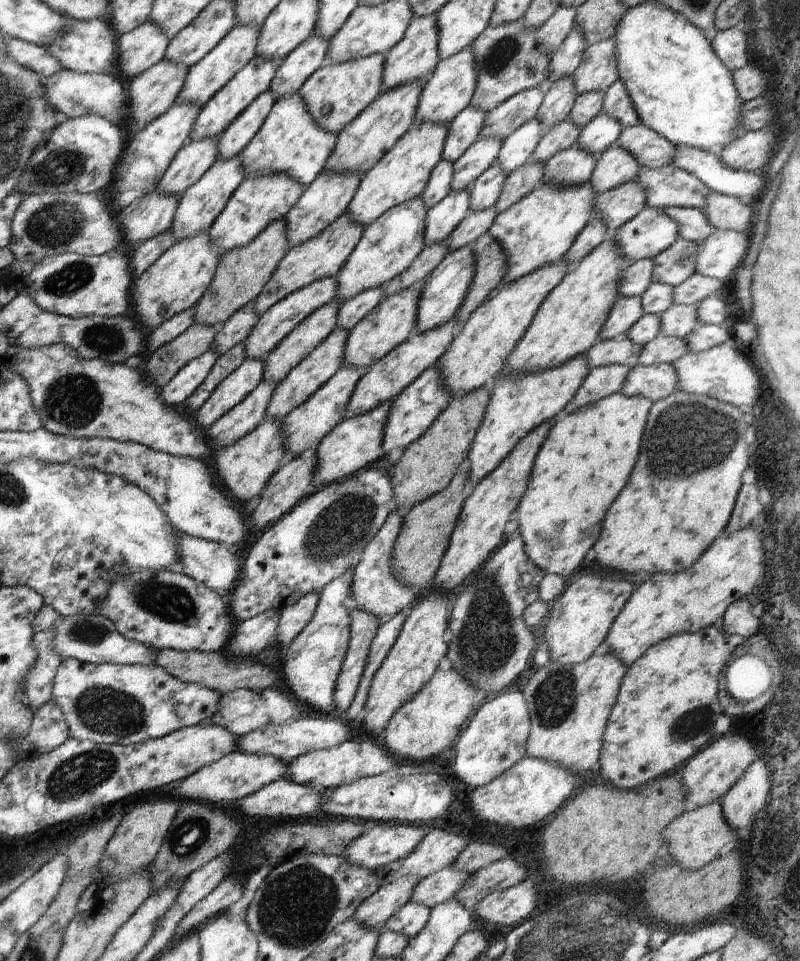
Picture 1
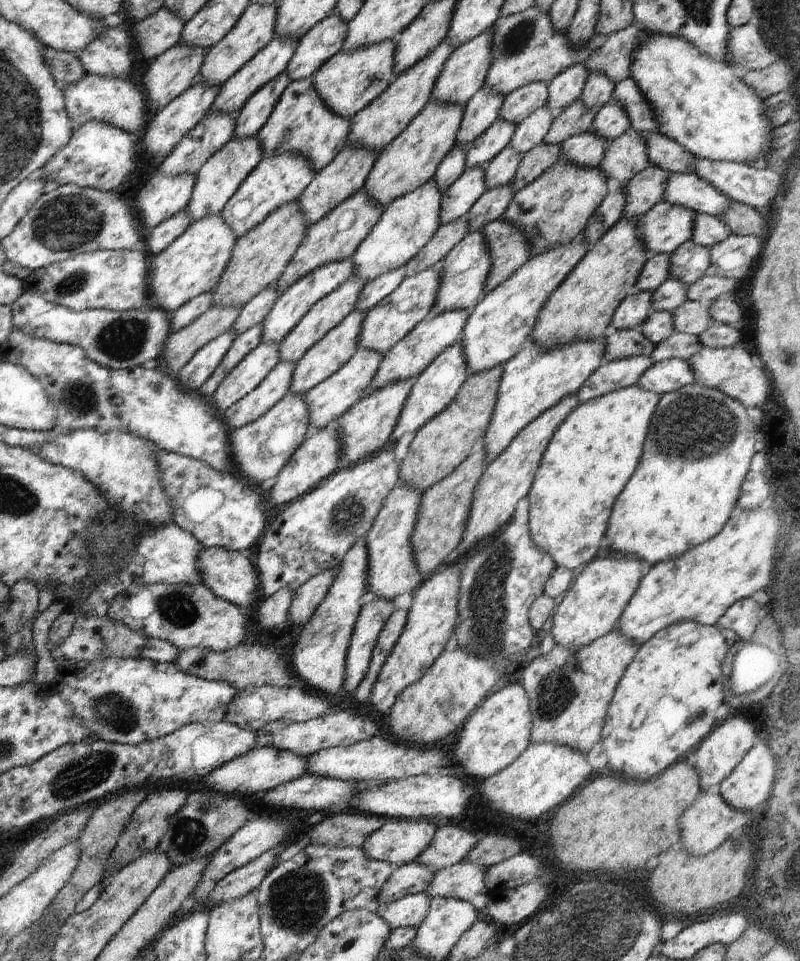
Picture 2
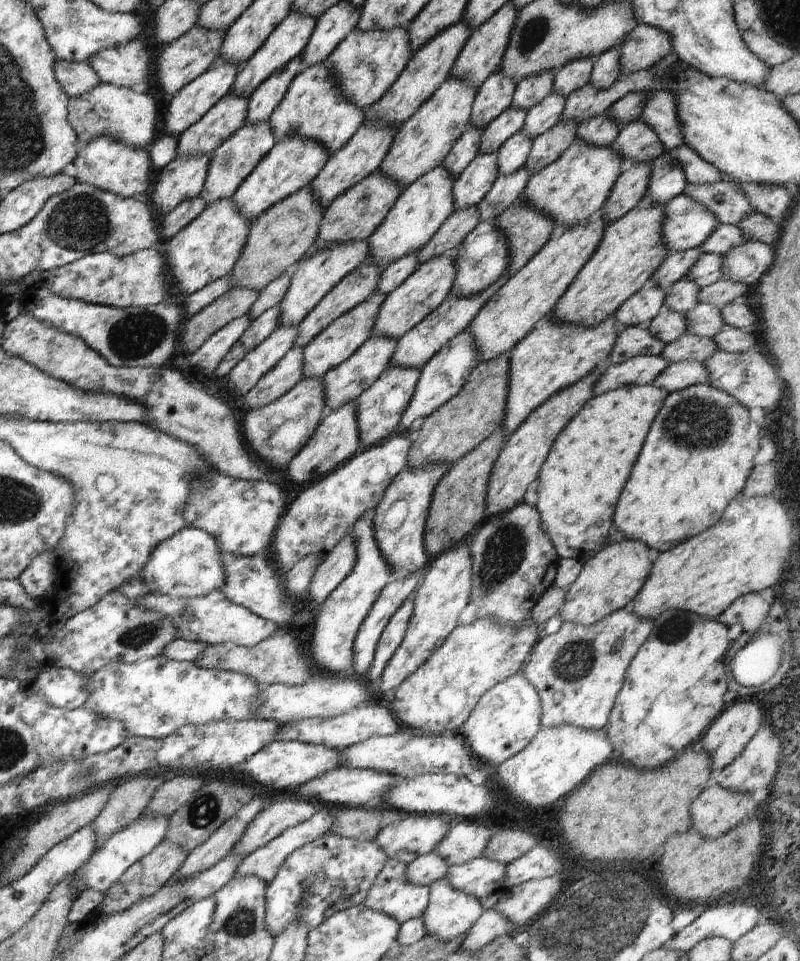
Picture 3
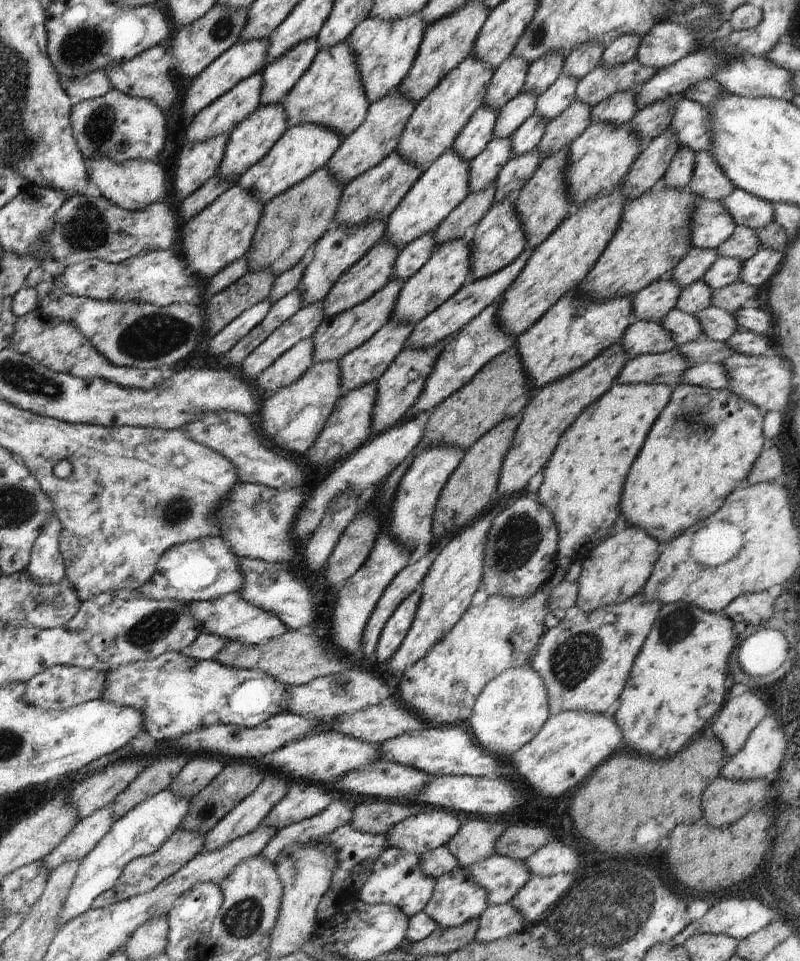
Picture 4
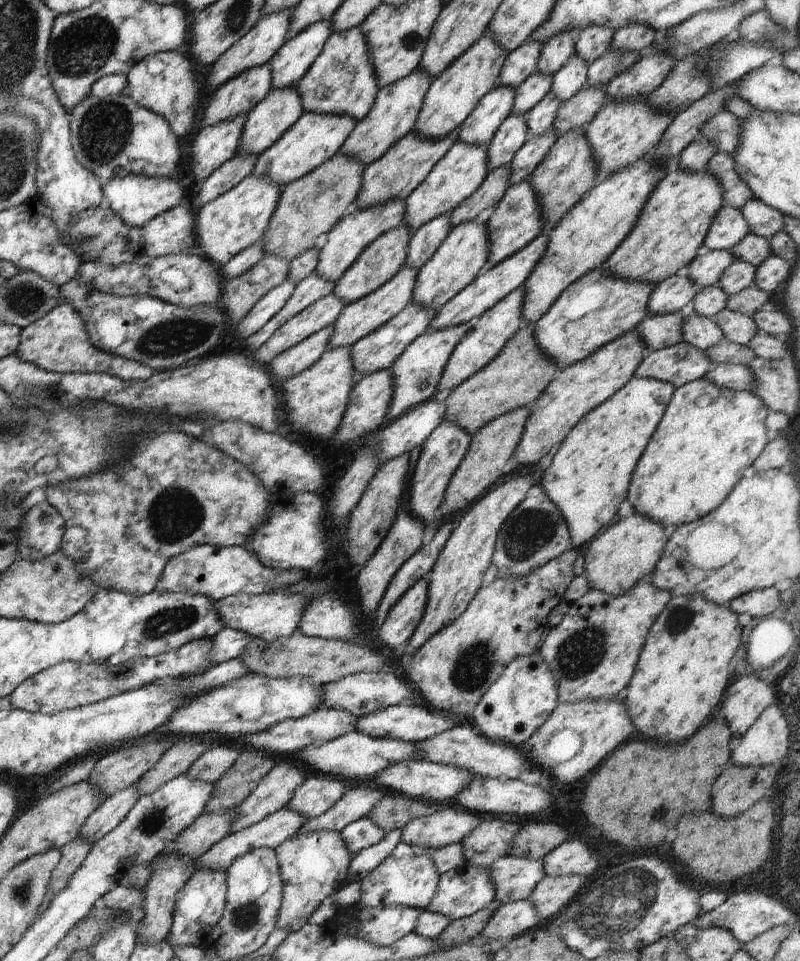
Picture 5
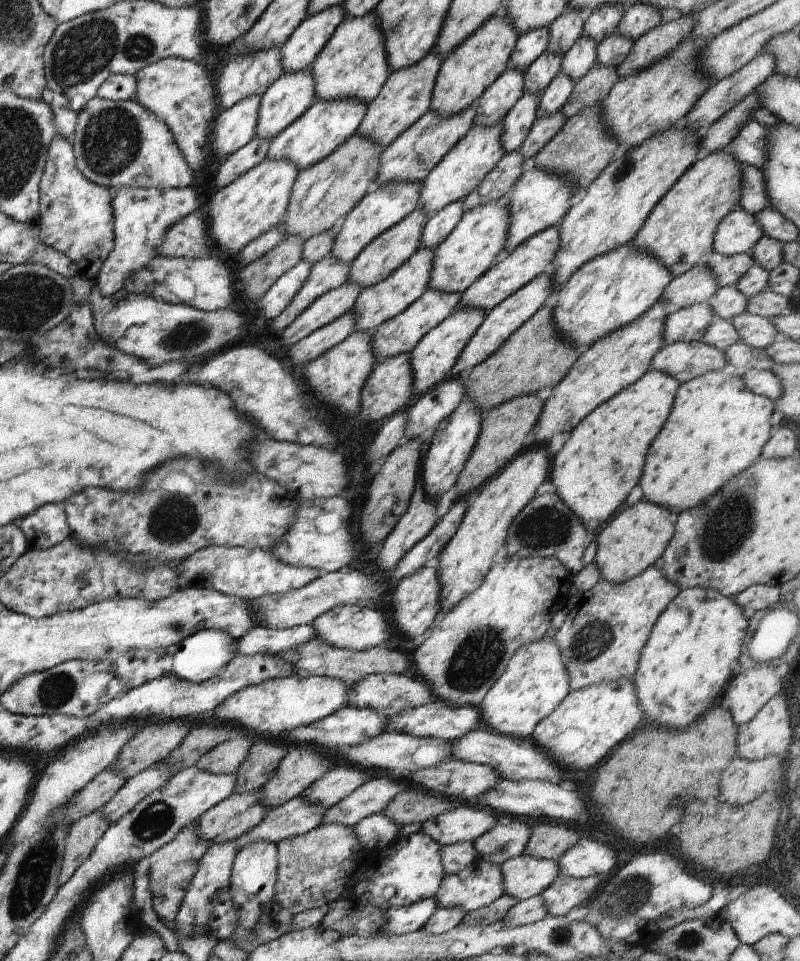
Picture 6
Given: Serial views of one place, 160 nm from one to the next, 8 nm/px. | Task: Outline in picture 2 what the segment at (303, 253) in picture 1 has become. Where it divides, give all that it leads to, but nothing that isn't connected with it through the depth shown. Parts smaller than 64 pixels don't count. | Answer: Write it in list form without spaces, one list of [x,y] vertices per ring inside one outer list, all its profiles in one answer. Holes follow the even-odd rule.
[[[360,190],[355,195],[342,201],[334,210],[330,211],[330,214],[327,214],[315,225],[308,226],[306,234],[293,254],[286,270],[273,284],[278,297],[285,290],[288,290],[288,287],[296,284],[313,270],[319,269],[328,263],[350,259],[360,243],[368,236],[372,227],[378,222],[383,210],[384,208],[372,201],[363,190]]]

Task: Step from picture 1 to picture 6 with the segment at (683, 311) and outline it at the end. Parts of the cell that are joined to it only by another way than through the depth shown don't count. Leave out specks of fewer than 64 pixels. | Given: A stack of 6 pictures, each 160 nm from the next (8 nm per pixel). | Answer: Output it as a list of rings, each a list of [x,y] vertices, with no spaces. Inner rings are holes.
[[[748,311],[727,318],[727,321],[736,329],[739,340],[748,346],[765,349],[781,337],[766,317],[750,314]]]

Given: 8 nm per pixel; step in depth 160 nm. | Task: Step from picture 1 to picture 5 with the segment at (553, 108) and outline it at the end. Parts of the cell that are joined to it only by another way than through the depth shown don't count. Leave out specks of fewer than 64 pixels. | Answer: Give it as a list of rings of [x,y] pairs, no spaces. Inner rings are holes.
[[[592,24],[586,26],[579,33],[578,41],[575,44],[575,54],[584,58],[586,62],[594,63],[611,46],[615,31],[610,26]]]

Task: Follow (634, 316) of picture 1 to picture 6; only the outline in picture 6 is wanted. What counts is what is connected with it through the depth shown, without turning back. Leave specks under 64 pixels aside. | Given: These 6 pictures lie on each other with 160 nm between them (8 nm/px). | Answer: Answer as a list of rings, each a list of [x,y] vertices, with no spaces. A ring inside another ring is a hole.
[[[700,263],[688,272],[674,277],[661,294],[661,300],[683,309],[706,302],[719,288],[710,269]]]

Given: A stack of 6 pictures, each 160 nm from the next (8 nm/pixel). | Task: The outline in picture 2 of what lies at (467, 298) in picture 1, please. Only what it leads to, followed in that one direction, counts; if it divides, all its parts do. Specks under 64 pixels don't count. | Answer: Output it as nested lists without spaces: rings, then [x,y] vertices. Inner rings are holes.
[[[502,218],[488,223],[481,234],[491,258],[491,268],[484,286],[486,296],[530,258],[529,242],[526,235]]]

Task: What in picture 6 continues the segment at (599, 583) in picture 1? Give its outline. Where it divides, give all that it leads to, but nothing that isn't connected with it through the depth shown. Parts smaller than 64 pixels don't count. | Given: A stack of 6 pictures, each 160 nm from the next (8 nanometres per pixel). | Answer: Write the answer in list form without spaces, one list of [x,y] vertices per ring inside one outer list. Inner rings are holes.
[[[644,499],[632,507],[623,507],[596,534],[597,553],[594,564],[606,582],[619,585],[642,574],[647,568],[659,565],[675,531],[675,514]]]

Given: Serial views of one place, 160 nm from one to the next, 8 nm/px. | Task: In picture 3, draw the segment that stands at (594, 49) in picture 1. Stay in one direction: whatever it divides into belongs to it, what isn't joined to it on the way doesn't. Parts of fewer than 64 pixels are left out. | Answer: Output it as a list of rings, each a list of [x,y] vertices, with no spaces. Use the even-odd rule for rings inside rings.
[[[636,25],[619,44],[621,74],[632,74],[650,69],[661,58],[673,57],[670,37],[660,29]]]

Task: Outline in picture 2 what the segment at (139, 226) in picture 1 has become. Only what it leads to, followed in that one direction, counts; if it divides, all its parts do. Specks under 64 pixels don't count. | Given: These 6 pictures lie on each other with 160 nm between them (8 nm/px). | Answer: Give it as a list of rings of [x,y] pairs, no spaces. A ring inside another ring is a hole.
[[[160,170],[137,195],[138,216],[149,232],[161,222],[185,210],[193,193],[195,176],[189,174],[166,176]]]

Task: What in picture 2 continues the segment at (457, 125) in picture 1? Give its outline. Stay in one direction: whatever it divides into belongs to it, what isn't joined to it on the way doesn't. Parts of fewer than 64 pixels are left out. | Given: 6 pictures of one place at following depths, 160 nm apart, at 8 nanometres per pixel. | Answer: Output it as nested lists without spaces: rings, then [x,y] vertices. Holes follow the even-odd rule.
[[[483,86],[465,104],[464,116],[457,132],[456,145],[470,146],[494,121],[498,120],[504,96]]]

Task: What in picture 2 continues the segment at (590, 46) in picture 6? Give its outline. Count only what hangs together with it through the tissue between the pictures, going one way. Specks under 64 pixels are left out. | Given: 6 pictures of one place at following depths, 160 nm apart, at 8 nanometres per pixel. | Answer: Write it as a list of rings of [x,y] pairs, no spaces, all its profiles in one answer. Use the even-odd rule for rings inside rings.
[[[546,105],[535,110],[528,118],[517,124],[509,146],[518,154],[526,154],[543,142],[554,117],[555,114]]]

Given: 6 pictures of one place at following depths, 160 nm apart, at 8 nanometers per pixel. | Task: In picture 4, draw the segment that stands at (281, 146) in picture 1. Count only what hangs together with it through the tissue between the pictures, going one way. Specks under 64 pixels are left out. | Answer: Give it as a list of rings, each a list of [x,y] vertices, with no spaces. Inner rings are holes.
[[[346,41],[318,51],[309,69],[281,102],[288,129],[315,124],[333,130],[340,137],[352,134],[367,117],[369,102],[361,85],[357,62]]]

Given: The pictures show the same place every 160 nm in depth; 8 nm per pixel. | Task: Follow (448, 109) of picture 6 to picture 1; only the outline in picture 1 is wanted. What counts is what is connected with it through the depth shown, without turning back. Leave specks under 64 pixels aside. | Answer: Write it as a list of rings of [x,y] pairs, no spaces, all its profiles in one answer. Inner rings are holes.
[[[427,122],[412,125],[410,130],[368,172],[362,174],[354,198],[346,209],[346,214],[351,220],[366,228],[392,207],[420,197],[432,170],[442,161],[441,154],[448,129],[449,125],[442,123]]]

